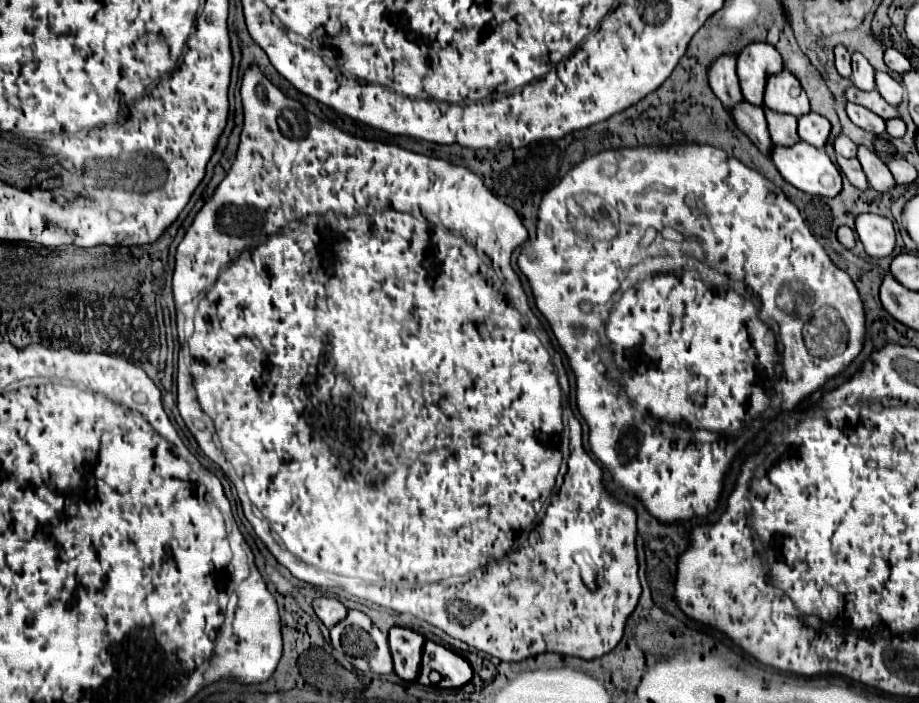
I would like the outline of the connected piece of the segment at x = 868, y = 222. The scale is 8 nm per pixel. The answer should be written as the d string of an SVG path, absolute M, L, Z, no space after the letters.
M860 214L856 218L856 230L868 256L884 258L892 254L896 246L896 232L888 218L876 214Z

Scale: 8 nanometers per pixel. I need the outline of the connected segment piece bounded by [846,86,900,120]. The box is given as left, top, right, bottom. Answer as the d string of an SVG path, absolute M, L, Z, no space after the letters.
M850 86L850 88L846 90L846 100L848 100L848 102L854 102L854 104L860 104L860 106L864 106L864 108L868 108L868 110L872 110L874 114L882 116L884 120L890 120L890 118L898 118L898 116L900 116L900 114L898 114L898 108L890 106L890 104L880 96L880 92L876 92L876 90L864 92L864 90L858 90L856 86Z

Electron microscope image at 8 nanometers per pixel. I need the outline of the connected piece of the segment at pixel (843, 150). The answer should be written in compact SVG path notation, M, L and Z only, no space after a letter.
M840 134L840 136L836 138L834 148L836 148L836 154L840 154L840 156L844 156L844 158L854 158L856 152L858 152L858 146L856 146L850 138L846 138L844 134Z

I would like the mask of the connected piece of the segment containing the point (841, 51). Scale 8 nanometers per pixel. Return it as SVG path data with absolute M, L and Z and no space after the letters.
M836 46L834 54L836 54L838 74L840 74L842 78L850 78L850 74L852 74L852 70L850 70L850 52L848 52L844 46Z

